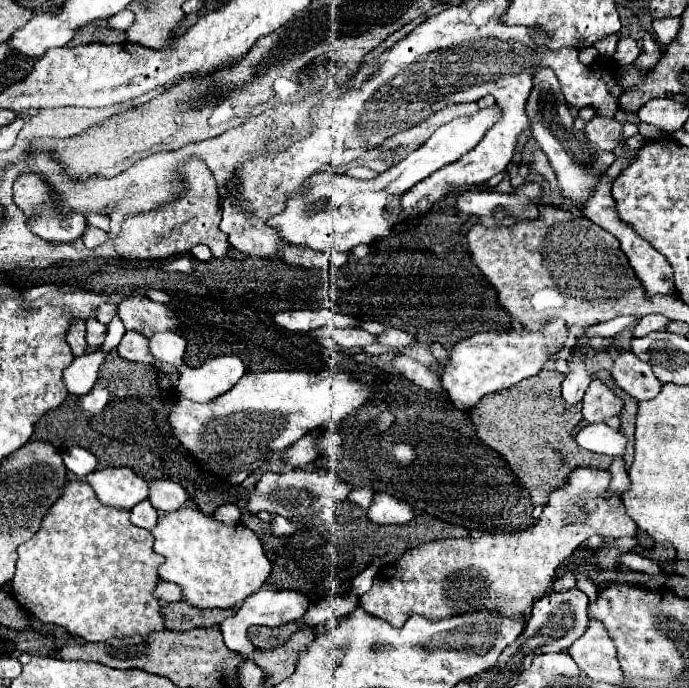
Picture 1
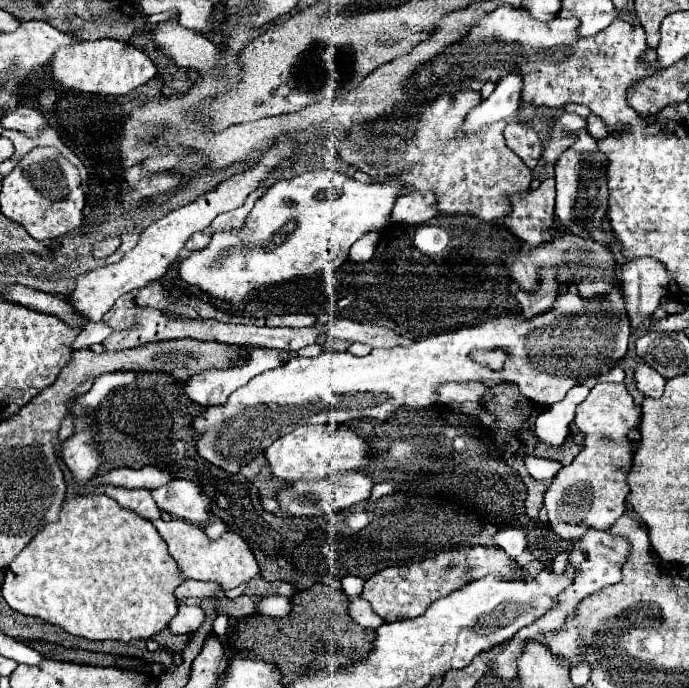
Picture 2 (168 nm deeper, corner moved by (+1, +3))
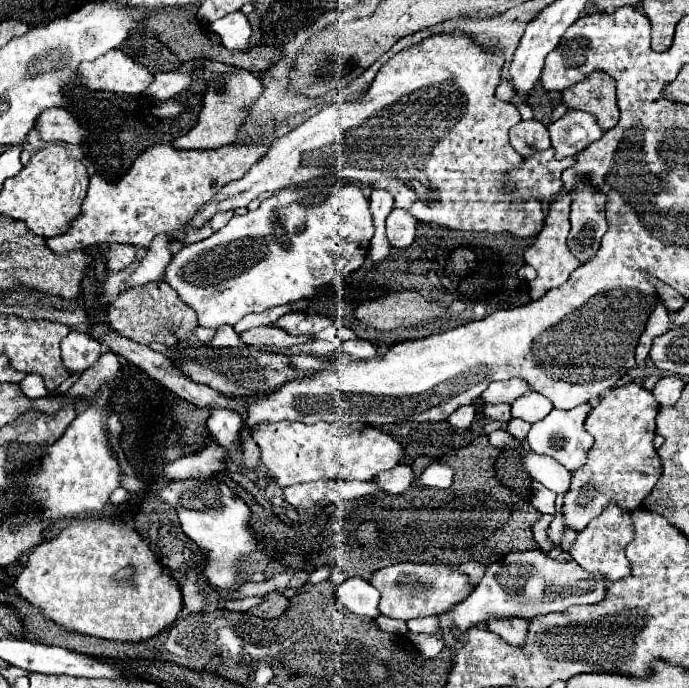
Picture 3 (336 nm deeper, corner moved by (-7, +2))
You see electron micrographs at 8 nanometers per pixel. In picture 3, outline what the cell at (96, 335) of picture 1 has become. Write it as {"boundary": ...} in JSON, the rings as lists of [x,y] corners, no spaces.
{"boundary":[[[70,331],[62,339],[62,361],[72,373],[86,371],[104,353],[104,345],[88,333]]]}

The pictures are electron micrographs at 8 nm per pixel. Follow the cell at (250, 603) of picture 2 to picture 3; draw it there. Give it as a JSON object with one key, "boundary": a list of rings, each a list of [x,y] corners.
{"boundary":[[[268,593],[266,597],[262,597],[262,603],[248,609],[248,613],[254,613],[256,617],[262,617],[262,619],[272,619],[272,617],[278,617],[286,611],[288,607],[288,599],[282,595],[282,593]]]}

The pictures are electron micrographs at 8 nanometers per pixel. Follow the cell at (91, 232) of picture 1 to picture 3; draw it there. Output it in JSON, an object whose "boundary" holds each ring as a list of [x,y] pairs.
{"boundary":[[[110,245],[110,251],[108,251],[108,259],[106,259],[106,265],[110,271],[120,271],[124,267],[128,267],[136,257],[136,249],[132,245]]]}

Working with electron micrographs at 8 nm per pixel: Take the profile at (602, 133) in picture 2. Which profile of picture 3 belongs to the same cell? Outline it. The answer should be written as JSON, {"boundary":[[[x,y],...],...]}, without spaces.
{"boundary":[[[592,73],[582,83],[572,85],[562,93],[566,97],[568,109],[582,109],[592,113],[598,119],[602,131],[610,131],[618,123],[618,105],[616,105],[616,83],[604,73]]]}

